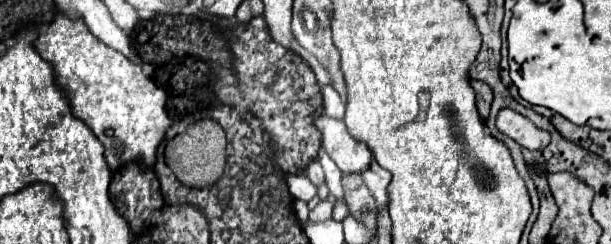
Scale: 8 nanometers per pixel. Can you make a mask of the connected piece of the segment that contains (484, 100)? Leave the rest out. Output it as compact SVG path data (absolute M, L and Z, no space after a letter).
M471 80L471 86L473 86L475 94L477 94L477 110L479 110L479 116L481 116L483 120L487 120L487 116L489 116L489 106L491 106L491 100L493 100L493 92L491 92L491 88L489 88L485 82L481 82L481 80Z

